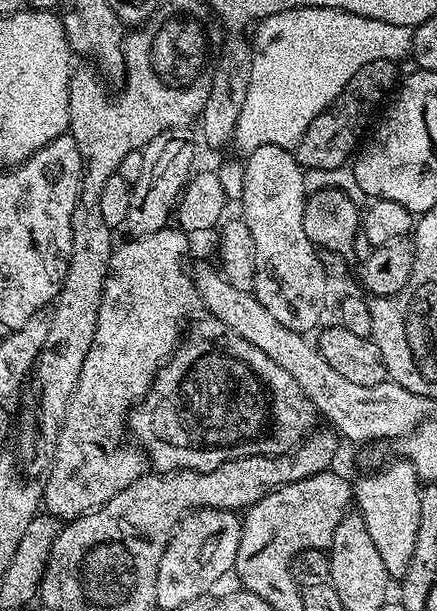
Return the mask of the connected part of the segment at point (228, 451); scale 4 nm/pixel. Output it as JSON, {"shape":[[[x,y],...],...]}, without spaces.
{"shape":[[[205,318],[189,324],[188,338],[179,342],[174,354],[162,364],[150,392],[134,404],[128,416],[129,430],[135,435],[133,438],[148,452],[149,466],[158,473],[211,471],[228,461],[249,455],[288,455],[315,426],[314,406],[292,373],[280,369],[268,353],[244,341],[244,337],[228,329],[219,319]]]}

